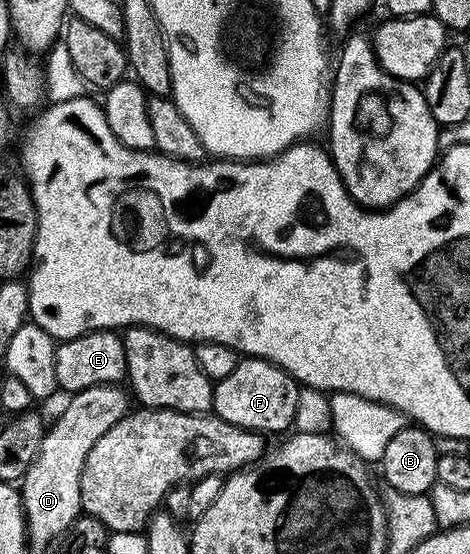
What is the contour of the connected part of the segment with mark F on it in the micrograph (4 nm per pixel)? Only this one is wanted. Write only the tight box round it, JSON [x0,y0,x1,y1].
[212,357,301,435]

